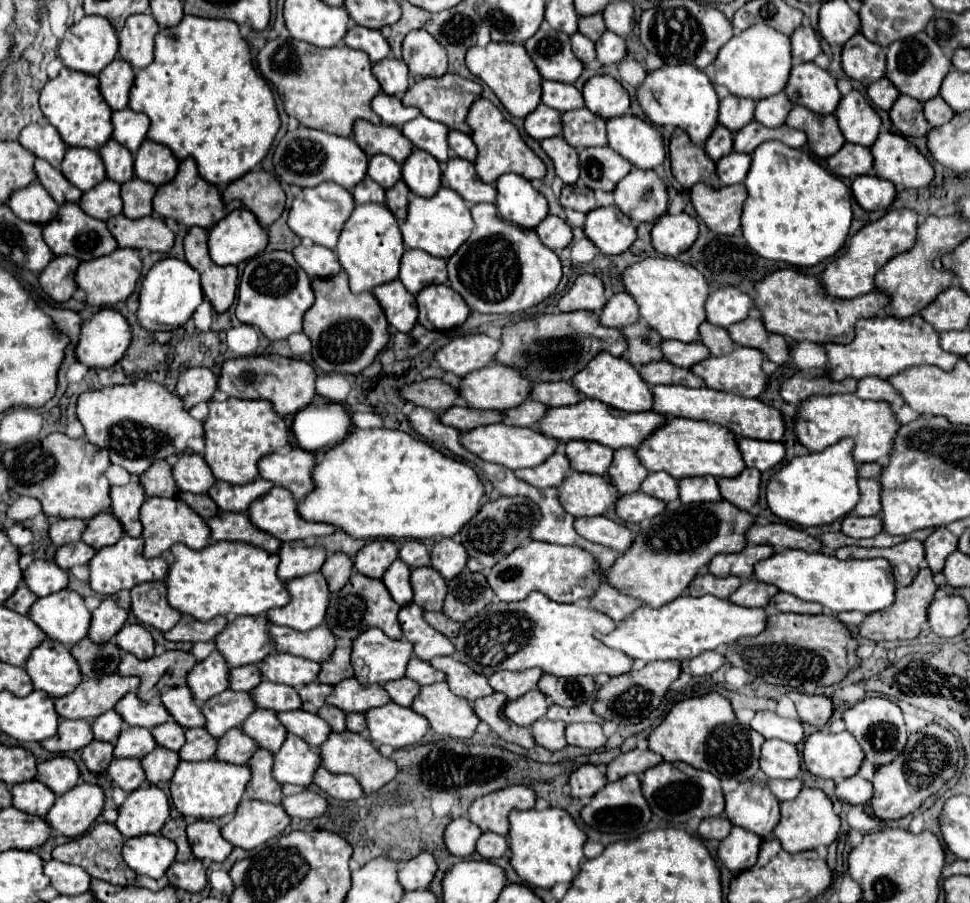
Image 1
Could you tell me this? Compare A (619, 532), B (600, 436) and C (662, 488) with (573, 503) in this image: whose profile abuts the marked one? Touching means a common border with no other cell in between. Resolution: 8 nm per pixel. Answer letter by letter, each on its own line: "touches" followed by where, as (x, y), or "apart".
A: touches (588, 516)
B: apart
C: apart

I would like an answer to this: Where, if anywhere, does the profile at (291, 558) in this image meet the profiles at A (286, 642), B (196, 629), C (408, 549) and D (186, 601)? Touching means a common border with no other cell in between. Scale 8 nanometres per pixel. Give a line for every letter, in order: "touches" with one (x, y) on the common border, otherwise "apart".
A: apart
B: apart
C: apart
D: touches (277, 567)

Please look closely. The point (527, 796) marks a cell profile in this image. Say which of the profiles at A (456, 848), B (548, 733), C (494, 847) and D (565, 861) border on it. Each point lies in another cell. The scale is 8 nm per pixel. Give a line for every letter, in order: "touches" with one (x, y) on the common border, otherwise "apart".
A: touches (475, 824)
B: apart
C: touches (495, 832)
D: touches (510, 812)

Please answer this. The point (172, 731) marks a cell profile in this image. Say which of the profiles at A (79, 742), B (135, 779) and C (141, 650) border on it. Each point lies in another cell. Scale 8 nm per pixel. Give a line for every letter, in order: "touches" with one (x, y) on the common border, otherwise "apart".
A: apart
B: apart
C: apart

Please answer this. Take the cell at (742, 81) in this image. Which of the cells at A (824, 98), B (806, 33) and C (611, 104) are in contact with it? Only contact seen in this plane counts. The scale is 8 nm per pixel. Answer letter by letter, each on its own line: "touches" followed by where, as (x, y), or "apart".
A: touches (789, 76)
B: touches (791, 49)
C: apart

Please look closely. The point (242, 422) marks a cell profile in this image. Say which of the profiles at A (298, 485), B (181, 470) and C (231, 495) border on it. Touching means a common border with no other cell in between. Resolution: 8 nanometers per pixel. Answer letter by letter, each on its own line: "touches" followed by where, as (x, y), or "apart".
A: touches (258, 460)
B: touches (209, 467)
C: touches (235, 483)

